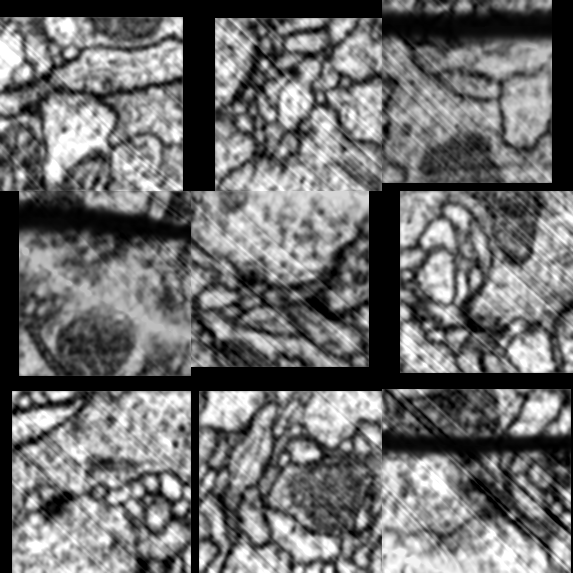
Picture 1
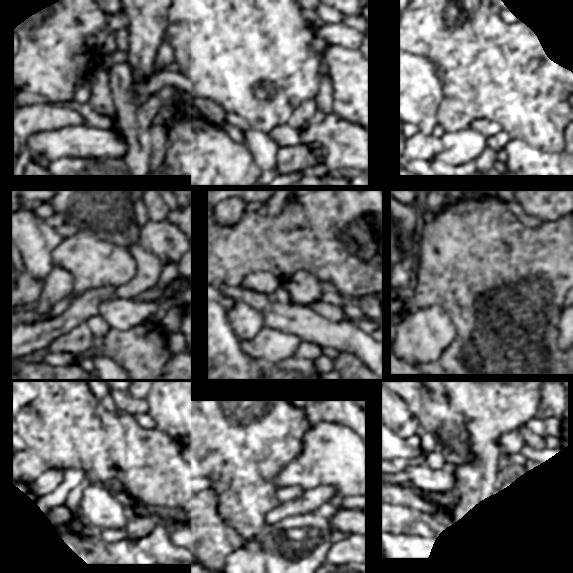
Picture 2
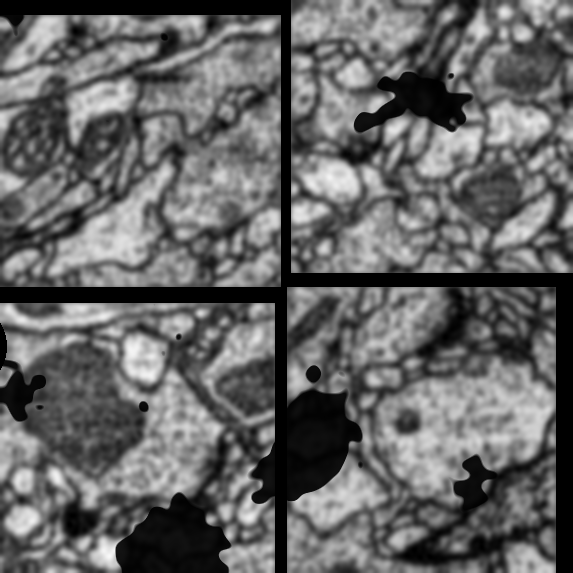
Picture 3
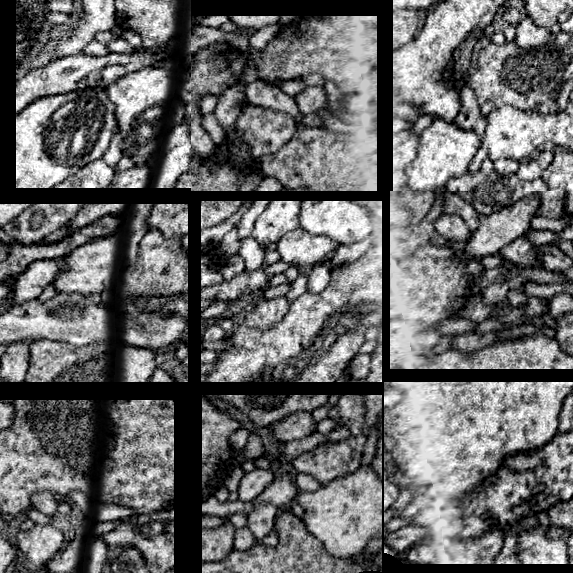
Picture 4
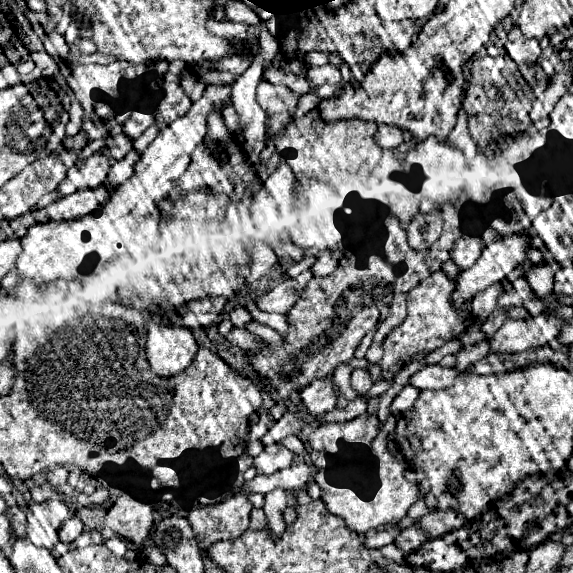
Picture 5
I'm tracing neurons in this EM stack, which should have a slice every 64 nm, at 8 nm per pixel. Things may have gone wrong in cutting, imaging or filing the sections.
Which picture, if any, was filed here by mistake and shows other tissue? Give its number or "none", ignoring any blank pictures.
none

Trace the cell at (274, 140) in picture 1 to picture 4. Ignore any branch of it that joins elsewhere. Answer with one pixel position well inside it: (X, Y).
(245, 540)

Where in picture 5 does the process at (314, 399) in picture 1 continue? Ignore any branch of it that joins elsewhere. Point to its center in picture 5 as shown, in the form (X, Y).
(543, 10)

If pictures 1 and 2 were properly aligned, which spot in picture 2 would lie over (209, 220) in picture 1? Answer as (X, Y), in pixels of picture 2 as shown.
(293, 95)

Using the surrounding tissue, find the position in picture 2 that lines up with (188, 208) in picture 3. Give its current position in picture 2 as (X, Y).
(270, 436)

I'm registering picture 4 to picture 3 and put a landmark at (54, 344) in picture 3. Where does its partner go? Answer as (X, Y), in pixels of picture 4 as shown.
(92, 354)

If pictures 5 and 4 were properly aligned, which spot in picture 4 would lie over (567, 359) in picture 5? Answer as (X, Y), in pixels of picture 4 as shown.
(560, 339)

